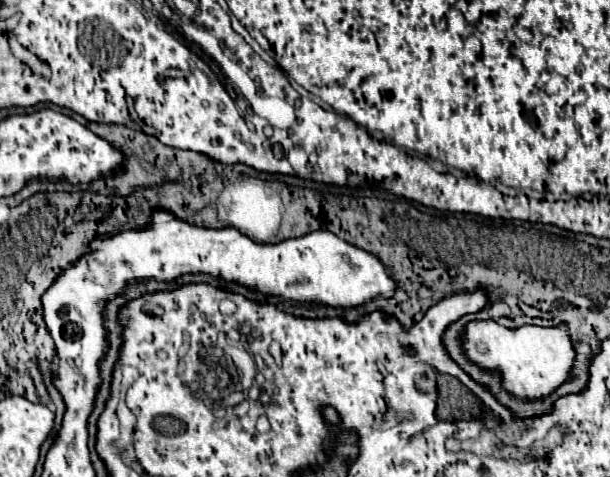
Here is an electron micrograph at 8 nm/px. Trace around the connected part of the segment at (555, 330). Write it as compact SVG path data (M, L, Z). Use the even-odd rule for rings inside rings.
M463 317L465 331L461 335L465 357L477 367L499 373L501 385L509 395L519 399L543 399L551 395L569 379L569 371L575 361L575 347L571 343L571 331L567 323L557 323L551 327L539 325L521 325L521 327L503 327L493 319Z

